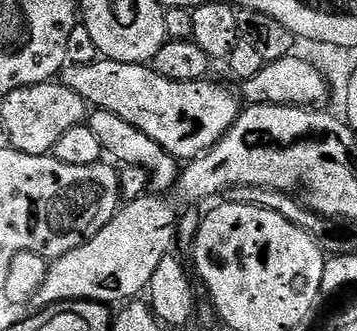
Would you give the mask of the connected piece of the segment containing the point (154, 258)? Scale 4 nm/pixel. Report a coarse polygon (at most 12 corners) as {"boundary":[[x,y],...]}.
{"boundary":[[148,193],[48,264],[36,302],[146,292],[181,211]]}

